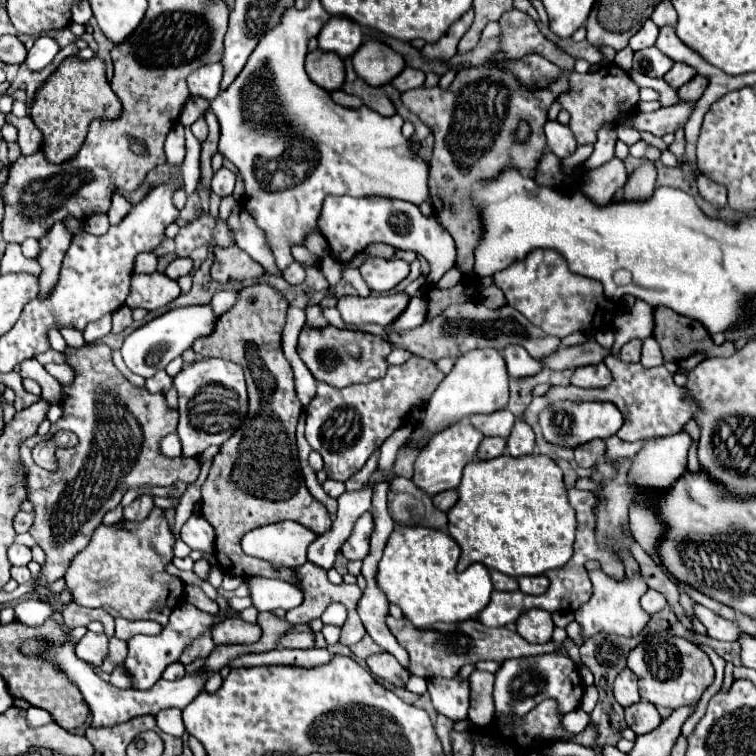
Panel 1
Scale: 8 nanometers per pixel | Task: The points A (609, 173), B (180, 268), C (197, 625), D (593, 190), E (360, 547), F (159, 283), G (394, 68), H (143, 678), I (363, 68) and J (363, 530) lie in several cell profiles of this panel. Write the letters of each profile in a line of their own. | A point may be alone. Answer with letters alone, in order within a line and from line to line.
A D
B
C H
E J
F
G I

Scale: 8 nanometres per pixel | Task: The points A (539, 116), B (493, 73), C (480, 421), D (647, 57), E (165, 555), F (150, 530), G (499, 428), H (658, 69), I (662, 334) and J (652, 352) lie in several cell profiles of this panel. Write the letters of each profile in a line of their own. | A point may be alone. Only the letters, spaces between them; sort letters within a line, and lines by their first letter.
A B
C G
D H
E F
I
J

